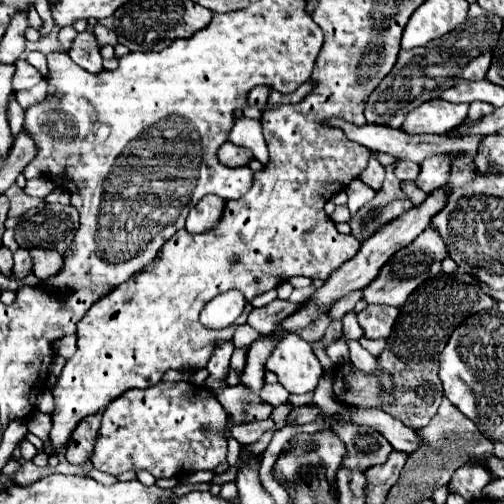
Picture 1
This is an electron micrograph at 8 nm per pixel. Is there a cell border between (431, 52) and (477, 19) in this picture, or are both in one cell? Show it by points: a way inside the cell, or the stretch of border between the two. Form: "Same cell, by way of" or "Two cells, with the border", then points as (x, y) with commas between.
Same cell, by way of (457, 35)

